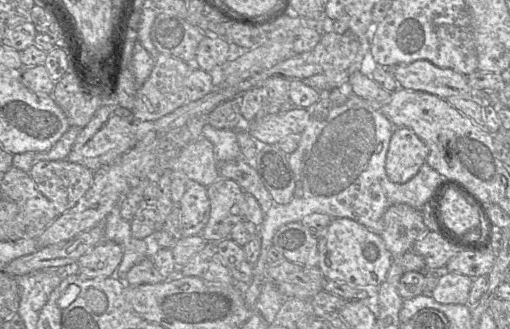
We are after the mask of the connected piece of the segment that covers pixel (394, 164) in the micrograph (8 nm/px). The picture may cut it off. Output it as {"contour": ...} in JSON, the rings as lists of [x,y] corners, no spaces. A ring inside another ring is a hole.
{"contour":[[[395,127],[385,159],[388,178],[396,184],[406,183],[418,173],[427,155],[427,146],[411,129]]]}

